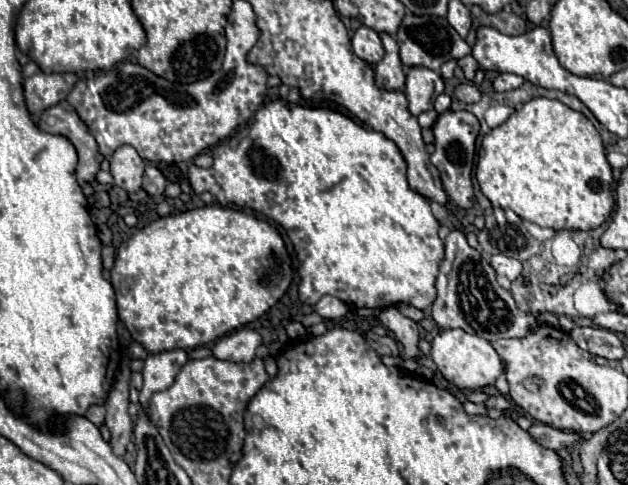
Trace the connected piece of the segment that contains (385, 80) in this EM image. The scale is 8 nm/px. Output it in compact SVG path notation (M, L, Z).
M380 32L380 38L382 38L382 44L384 44L386 56L374 68L376 84L380 88L386 88L386 90L400 90L404 86L404 82L406 82L406 74L404 74L404 64L402 64L400 56L398 56L398 44L386 32Z

